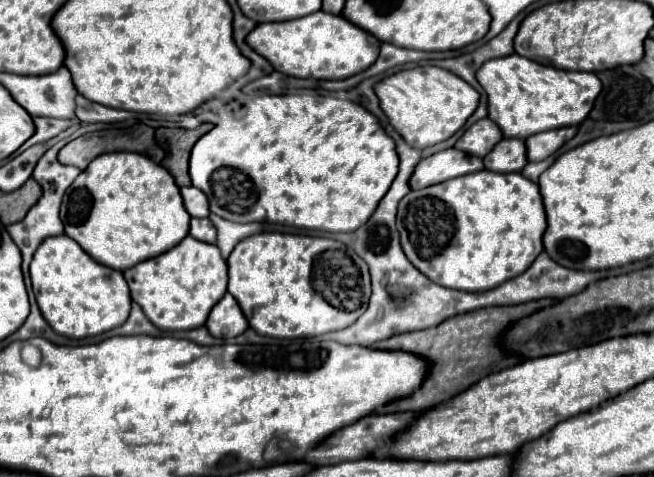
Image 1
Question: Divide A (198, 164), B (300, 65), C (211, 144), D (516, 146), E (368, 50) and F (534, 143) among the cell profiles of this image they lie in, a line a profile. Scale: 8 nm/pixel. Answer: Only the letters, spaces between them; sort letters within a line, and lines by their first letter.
A C
B E
D
F

